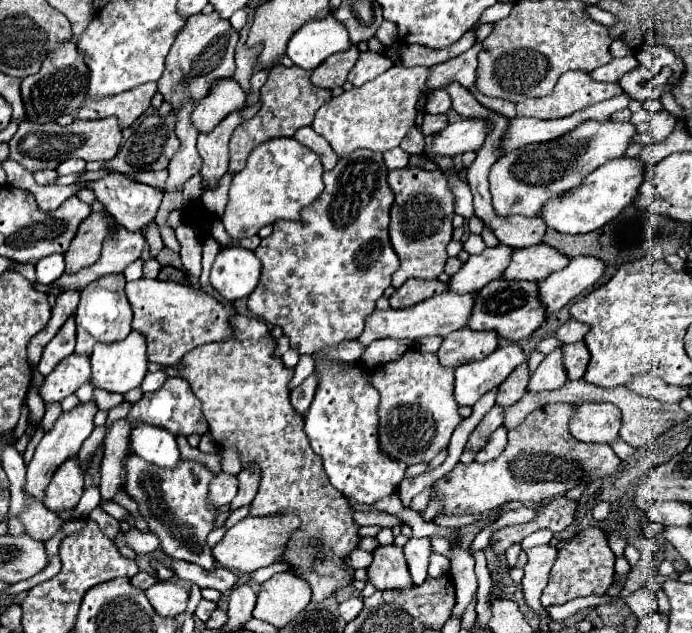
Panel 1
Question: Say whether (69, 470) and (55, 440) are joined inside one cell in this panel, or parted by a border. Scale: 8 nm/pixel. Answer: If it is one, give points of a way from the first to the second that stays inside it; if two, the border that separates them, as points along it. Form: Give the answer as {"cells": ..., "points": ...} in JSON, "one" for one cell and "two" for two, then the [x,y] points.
{"cells":"two","points":[[43,502],[45,502],[46,489],[56,469],[66,459],[77,456]]}

